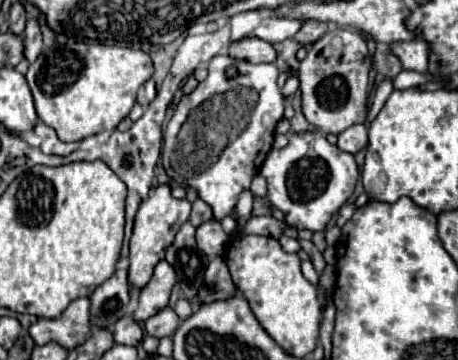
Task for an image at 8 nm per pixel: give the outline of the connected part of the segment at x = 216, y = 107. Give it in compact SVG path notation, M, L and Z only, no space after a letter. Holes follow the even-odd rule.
M223 53L209 61L207 71L207 79L201 81L195 89L195 97L203 101L197 105L201 113L189 113L193 109L189 95L181 97L163 133L161 163L171 179L185 185L189 183L197 189L199 197L211 205L215 219L223 219L225 215L231 215L239 193L249 187L273 145L277 121L283 117L283 95L277 85L279 69L273 63L253 65L247 61L231 59ZM231 65L237 67L239 73L239 85L235 87L225 75L225 69ZM215 93L221 95L213 97Z

